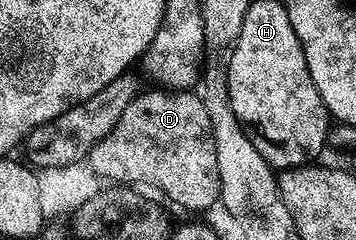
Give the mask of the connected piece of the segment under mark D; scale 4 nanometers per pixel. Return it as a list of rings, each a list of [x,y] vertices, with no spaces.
[[[150,88],[152,90],[139,92],[135,95],[128,108],[120,115],[120,120],[117,121],[116,126],[102,140],[100,140],[94,147],[92,147],[88,157],[89,164],[99,179],[108,181],[110,184],[134,184],[130,182],[143,182],[146,186],[155,186],[158,190],[163,190],[172,201],[178,206],[183,206],[186,210],[206,210],[210,205],[217,203],[220,198],[220,172],[216,168],[216,144],[214,143],[214,129],[212,123],[208,121],[208,111],[205,110],[204,104],[200,104],[197,94],[193,92],[163,92],[158,88]]]

